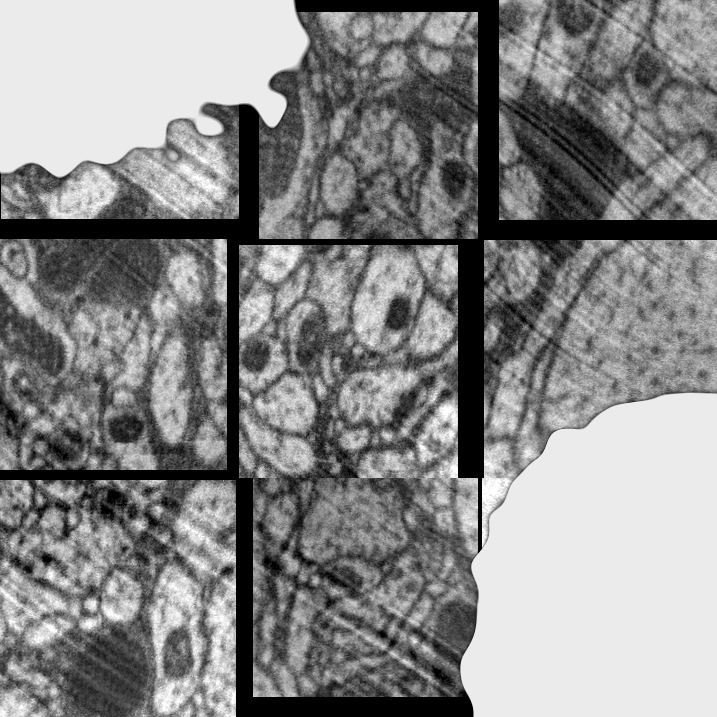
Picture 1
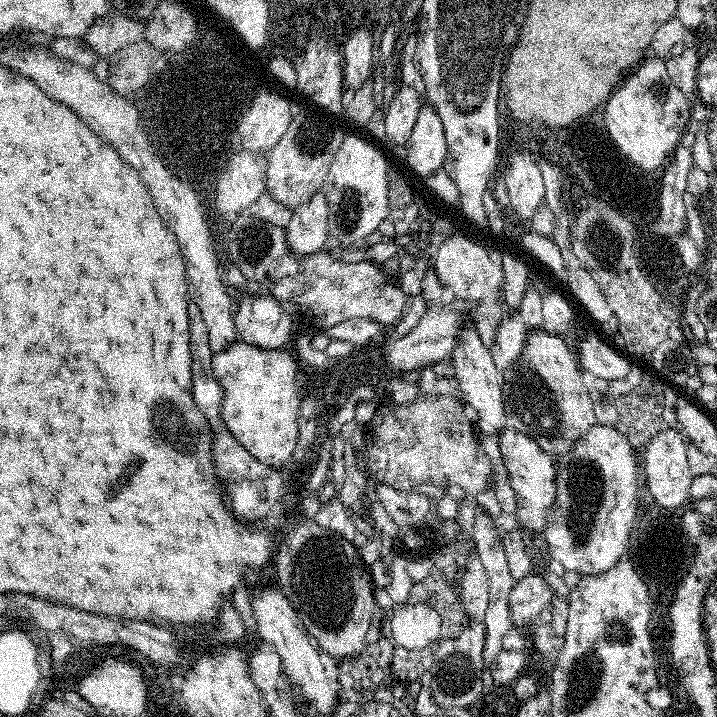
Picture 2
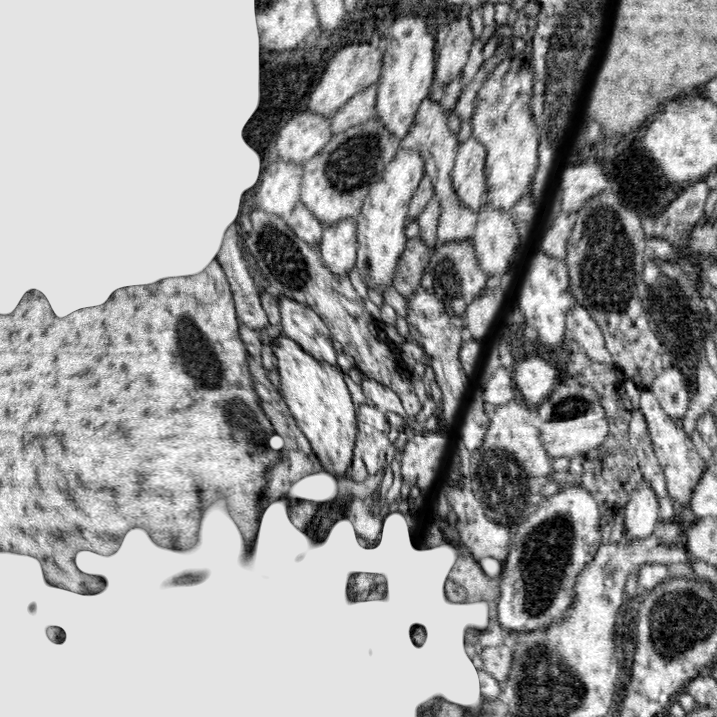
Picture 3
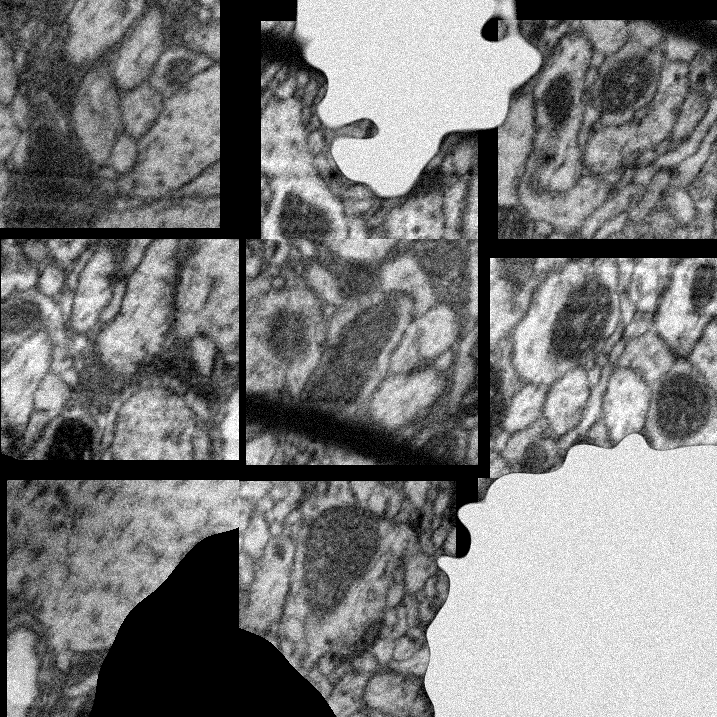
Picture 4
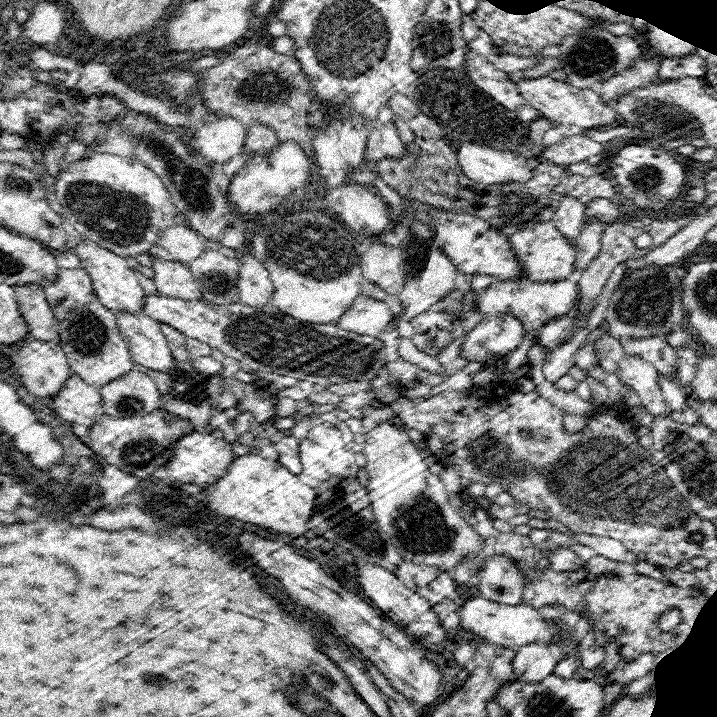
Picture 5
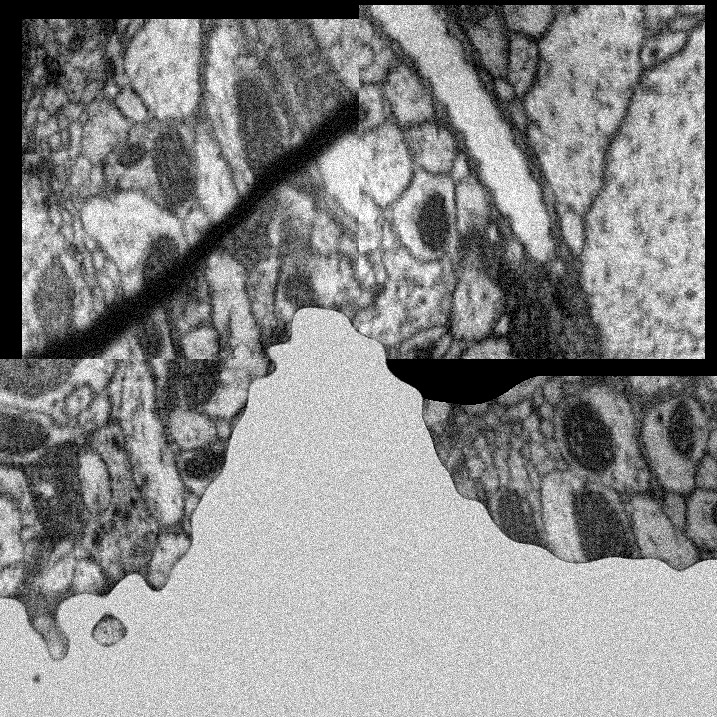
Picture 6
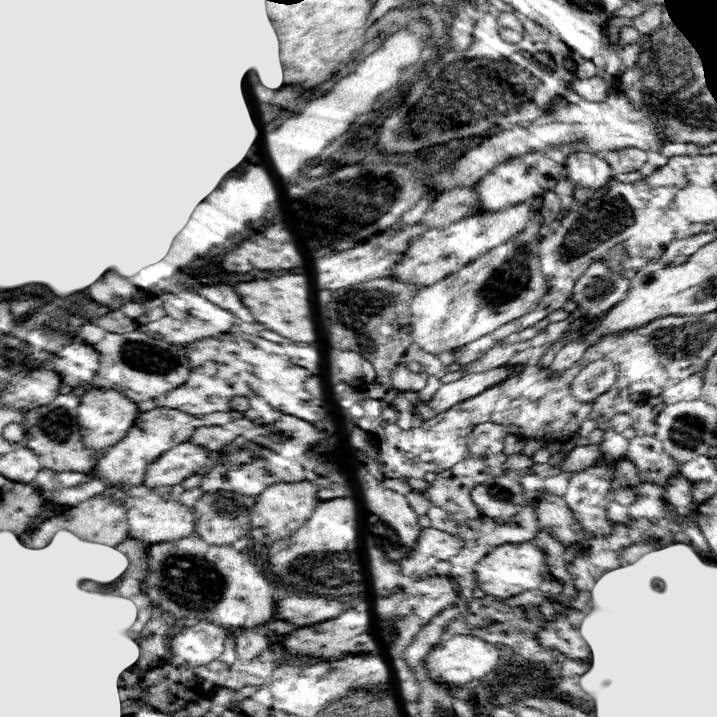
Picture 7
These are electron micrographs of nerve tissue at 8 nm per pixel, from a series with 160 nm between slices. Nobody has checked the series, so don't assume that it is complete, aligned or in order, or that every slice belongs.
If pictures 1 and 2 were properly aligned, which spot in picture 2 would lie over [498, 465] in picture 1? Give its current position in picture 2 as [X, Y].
[239, 387]

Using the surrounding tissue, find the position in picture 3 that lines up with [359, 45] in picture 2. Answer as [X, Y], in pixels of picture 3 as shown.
[445, 58]

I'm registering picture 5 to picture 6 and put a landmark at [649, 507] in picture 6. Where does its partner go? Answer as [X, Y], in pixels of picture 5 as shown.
[64, 238]

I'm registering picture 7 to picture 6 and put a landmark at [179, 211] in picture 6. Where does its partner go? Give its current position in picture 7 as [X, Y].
[424, 288]

